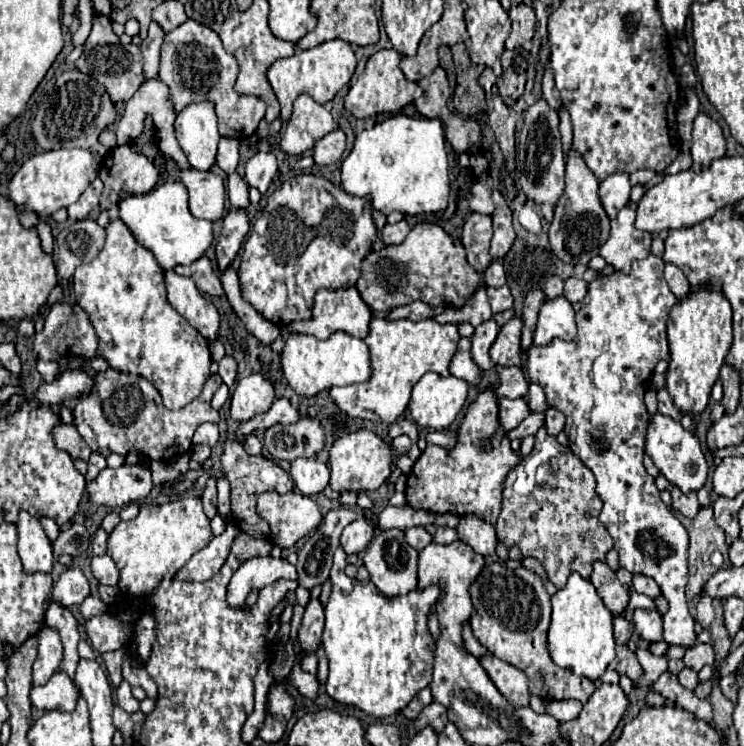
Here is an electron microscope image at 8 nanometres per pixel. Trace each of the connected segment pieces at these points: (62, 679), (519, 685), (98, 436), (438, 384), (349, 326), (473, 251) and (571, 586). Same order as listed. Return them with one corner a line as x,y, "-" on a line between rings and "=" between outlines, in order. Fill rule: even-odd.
57,671
45,685
31,689
31,703
39,711
73,711
79,697
75,681
65,671
=
487,655
479,659
489,673
491,681
497,685
499,693
513,705
513,707
527,707
529,705
529,691
527,691
527,677
521,669
497,659
495,655
=
107,369
103,373
97,373
95,379
95,391
91,391
87,399
77,401
73,419
79,435
91,447
91,451
101,451
105,457
109,453
125,457
133,451
141,451
141,455
149,459
171,461
177,455
191,451
191,437
201,423
219,423
219,413
211,407
211,397
223,383
217,373
207,379
203,393
179,411
167,409
155,385
141,375
=
425,373
413,387
413,393
411,393
411,401
409,401
409,411
411,411
411,417
413,421
419,425
419,427
425,427
425,429
447,429
459,415
459,411
463,409
465,405
465,399
467,399
467,393
469,393
469,383
463,381
463,379
457,379
453,375
449,377
441,377
437,373
=
357,287
335,289
335,291
333,289
319,289
317,295
315,295
315,301
313,301
311,319
307,319
307,321
295,321
295,323
287,325
271,347
273,347
275,353
283,351
283,335
287,335
287,331
299,331
299,333
315,335
317,339
327,339
327,335
331,335
331,331
347,331
349,335
355,335
355,337
363,339
367,335
367,323
369,321
371,321
371,311
363,303
=
471,213
465,219
461,241
467,249
469,265
479,273
483,273
487,269
487,265
493,261
491,255
489,255
491,237
493,237
493,227
491,227
491,217
489,215
=
571,573
567,585
563,589
557,589
557,593
551,597
551,607
553,613
547,643
551,659
559,667
569,669
575,675
583,675
591,681
597,681
605,673
611,659
615,659
615,639
611,613
603,605
595,587
579,573

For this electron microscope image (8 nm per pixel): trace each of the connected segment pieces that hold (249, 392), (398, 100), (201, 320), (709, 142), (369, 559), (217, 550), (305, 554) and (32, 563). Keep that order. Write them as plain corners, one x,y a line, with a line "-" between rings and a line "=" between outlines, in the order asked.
251,373
237,383
237,389
231,397
231,417
237,421
249,421
259,413
265,413
273,401
273,383
261,373
=
381,49
369,57
365,71
359,75
357,83
351,85
349,93
345,95
345,109
353,117
365,119
377,113
395,113
413,101
419,85
405,79
403,71
399,69
399,61
401,61
401,55
395,49
=
165,271
167,299
177,313
181,313
189,325
193,325
209,343
217,339
219,313
215,305
205,299
191,277
181,277
175,271
=
699,113
693,123
693,145
691,159
693,171
703,171
711,165
713,159
725,157
725,139
717,121
707,113
=
389,529
389,531
381,531
367,547
365,557
363,557
363,565
367,567
371,581
375,583
375,587
393,597
393,595
401,595
401,593
409,593
411,589
417,587
417,551
407,545
405,535
401,529
=
227,523
227,529
219,537
213,537
213,541
205,549
197,551
189,559
189,563
177,571
175,577
179,581
207,581
207,579
211,579
225,563
237,535
239,535
239,527
235,527
235,523
=
335,509
325,515
323,523
297,553
297,583
301,587
313,589
315,585
327,581
333,565
333,553
339,547
339,535
351,521
357,519
373,523
373,517
369,513
357,513
353,509
=
19,511
19,557
23,561
23,567
27,573
41,571
49,573
53,567
53,553
51,553
51,541
47,539
41,523
37,517
29,515
27,511

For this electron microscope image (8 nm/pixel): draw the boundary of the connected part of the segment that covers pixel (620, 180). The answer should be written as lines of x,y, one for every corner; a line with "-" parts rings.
615,173
601,181
599,185
599,199
609,219
615,219
619,209
623,209
629,203
629,175
627,173

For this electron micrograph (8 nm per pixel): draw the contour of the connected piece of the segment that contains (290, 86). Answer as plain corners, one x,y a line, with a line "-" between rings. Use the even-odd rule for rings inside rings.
333,39
333,41
325,41
313,49
307,49
307,51
295,51
295,55
291,57
285,57
285,59
277,59
269,71
267,71
267,77
269,77
269,83
281,103
281,121
287,121
291,117
291,111
293,111
293,101
301,95
301,93
307,93
311,95
317,103
327,103
331,101
337,91
349,83
353,71
355,71
357,60
351,45
343,39

